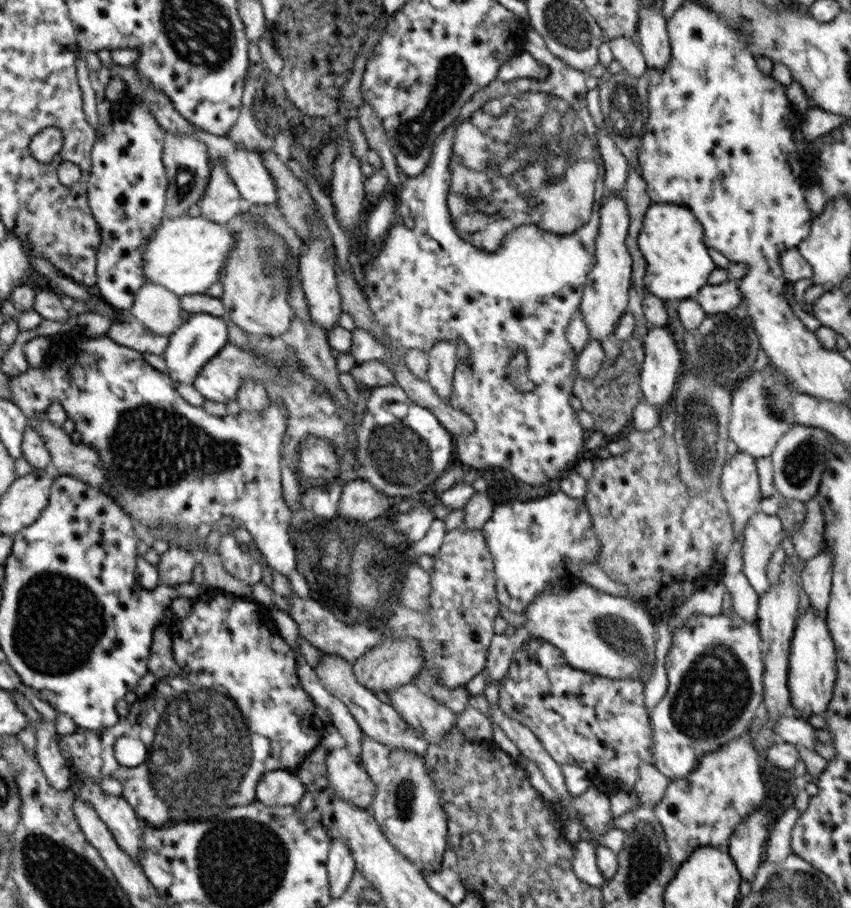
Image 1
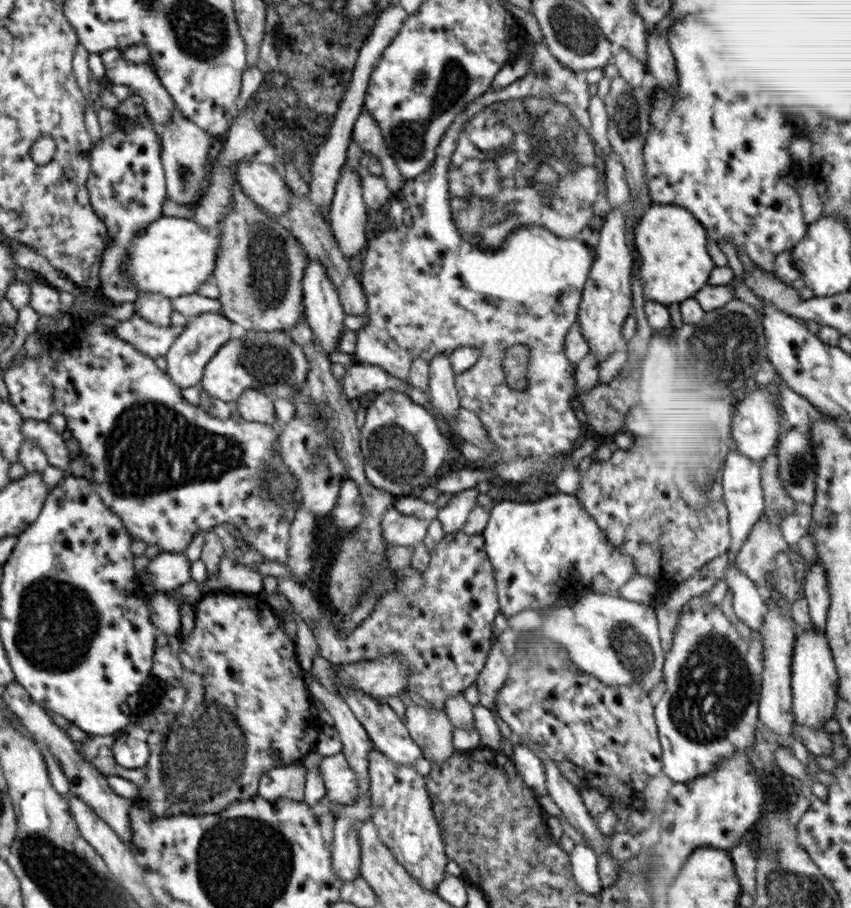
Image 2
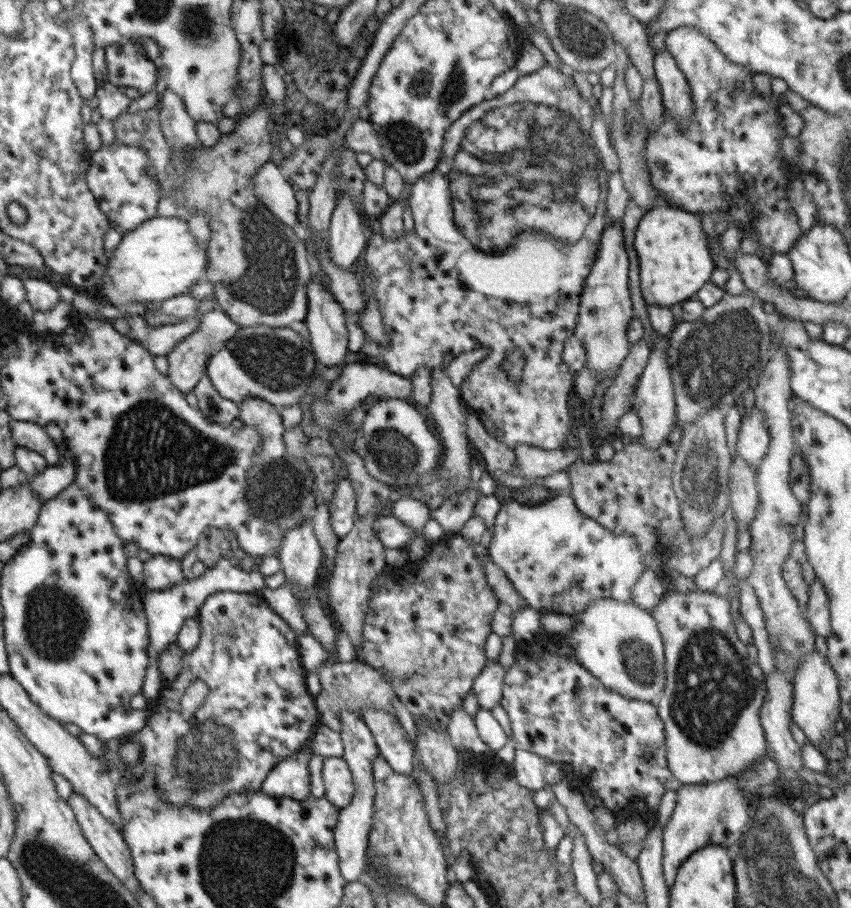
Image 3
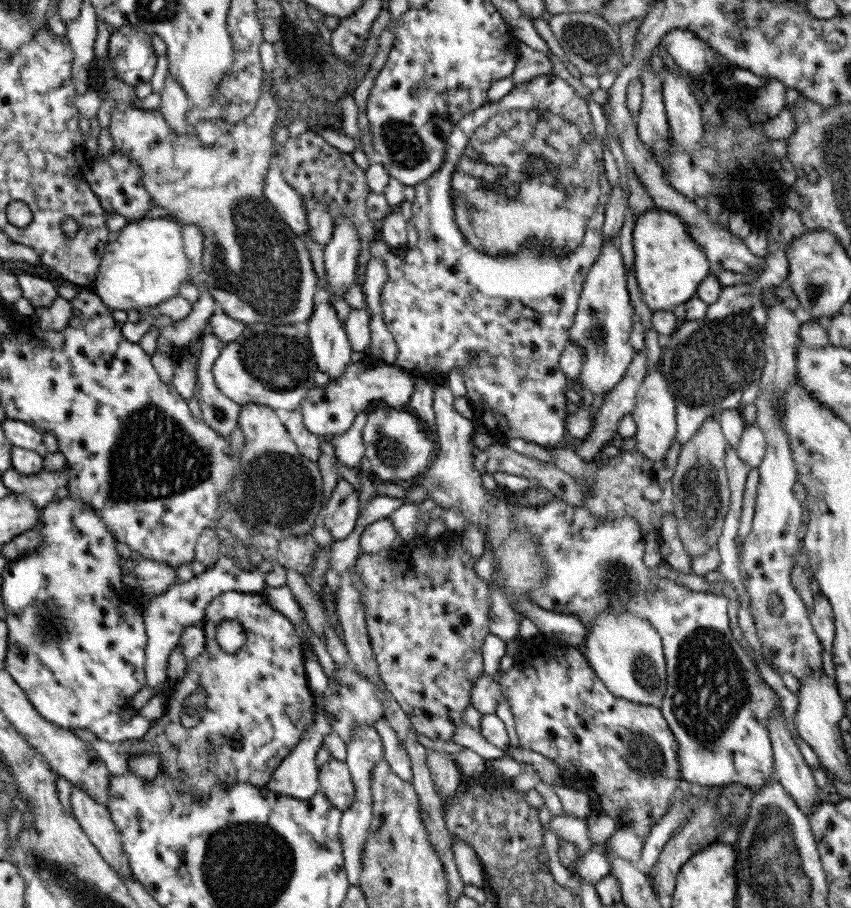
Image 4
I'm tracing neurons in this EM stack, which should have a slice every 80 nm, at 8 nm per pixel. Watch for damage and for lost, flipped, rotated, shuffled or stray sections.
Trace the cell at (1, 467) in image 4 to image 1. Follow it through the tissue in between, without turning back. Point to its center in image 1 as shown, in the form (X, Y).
(11, 424)

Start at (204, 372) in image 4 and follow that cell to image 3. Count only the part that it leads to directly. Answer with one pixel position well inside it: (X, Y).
(213, 406)

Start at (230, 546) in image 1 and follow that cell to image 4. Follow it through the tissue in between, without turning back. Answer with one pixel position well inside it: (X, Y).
(184, 604)

